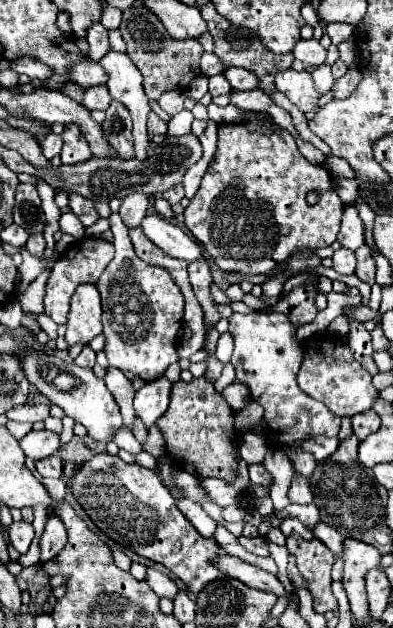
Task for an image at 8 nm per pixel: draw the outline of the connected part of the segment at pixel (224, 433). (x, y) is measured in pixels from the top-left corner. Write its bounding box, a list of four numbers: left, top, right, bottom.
[157,377,241,481]

